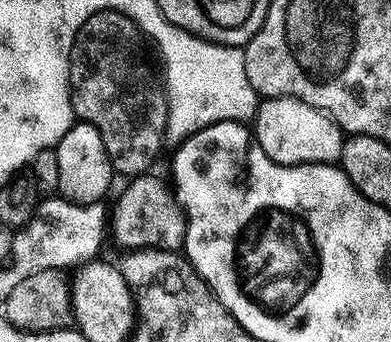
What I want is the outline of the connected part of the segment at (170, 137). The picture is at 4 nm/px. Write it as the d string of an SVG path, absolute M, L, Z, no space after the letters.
M186 31L184 36L164 36L164 44L157 51L164 60L166 70L164 85L167 94L167 120L164 136L167 147L177 148L194 133L220 121L249 123L255 119L260 98L246 75L245 54L241 47L211 43Z

